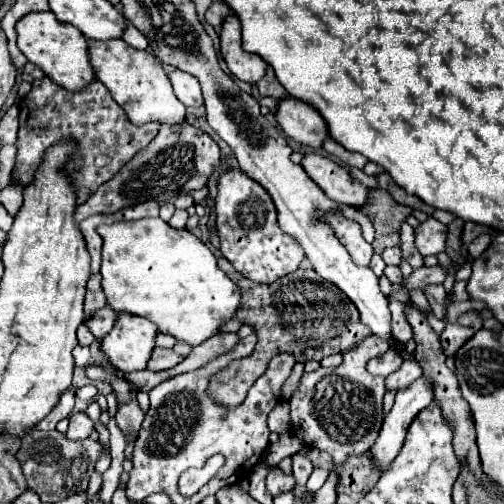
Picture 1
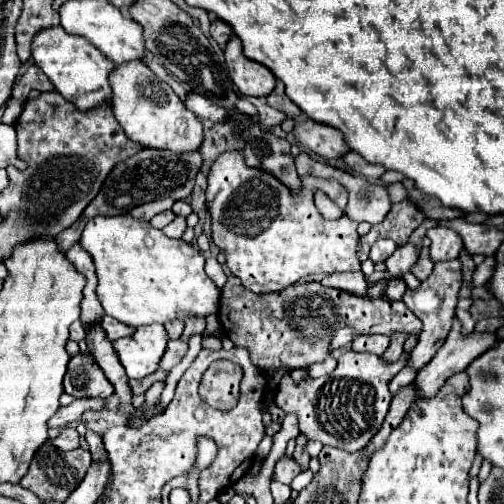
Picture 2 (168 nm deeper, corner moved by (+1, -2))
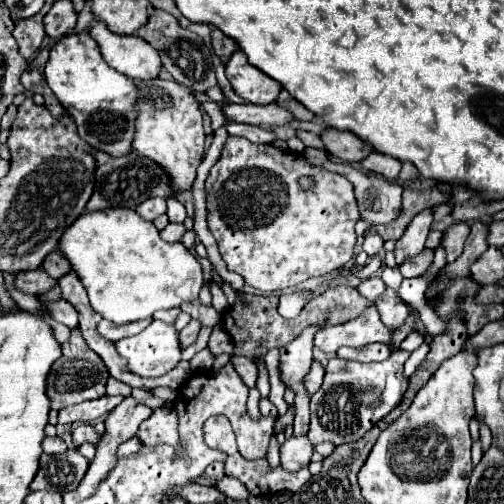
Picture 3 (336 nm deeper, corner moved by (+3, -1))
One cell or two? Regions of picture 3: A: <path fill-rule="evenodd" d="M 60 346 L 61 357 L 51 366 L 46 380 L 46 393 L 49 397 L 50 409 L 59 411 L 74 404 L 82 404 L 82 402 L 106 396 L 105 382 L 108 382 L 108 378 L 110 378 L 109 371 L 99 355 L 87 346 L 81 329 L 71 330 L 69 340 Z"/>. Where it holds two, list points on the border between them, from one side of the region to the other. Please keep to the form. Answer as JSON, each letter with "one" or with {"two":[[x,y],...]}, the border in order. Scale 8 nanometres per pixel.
{"A":"one"}

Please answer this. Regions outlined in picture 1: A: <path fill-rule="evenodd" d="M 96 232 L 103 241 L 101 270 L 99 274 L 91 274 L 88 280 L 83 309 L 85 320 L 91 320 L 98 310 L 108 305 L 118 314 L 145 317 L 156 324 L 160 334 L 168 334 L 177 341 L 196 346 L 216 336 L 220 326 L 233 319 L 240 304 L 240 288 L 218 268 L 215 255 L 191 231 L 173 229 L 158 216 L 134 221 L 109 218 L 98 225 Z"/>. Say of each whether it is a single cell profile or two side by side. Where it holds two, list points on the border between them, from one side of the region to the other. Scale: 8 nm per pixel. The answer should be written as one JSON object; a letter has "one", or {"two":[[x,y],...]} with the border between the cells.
{"A":{"two":[[100,273],[100,285],[107,304]]}}

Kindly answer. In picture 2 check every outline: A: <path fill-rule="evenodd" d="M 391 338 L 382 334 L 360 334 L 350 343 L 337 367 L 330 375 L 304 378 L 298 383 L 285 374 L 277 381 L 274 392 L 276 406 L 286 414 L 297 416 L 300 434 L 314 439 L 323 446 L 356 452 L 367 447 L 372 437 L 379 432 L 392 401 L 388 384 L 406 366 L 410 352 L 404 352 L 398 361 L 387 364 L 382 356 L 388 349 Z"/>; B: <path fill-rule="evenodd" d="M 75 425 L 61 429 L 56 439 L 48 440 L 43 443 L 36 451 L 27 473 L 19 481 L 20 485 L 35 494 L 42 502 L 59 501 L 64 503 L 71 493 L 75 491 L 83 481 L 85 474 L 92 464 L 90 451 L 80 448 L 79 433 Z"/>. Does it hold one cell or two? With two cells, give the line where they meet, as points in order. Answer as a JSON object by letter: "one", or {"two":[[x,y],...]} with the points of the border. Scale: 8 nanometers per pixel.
{"A":{"two":[[349,347],[357,351],[370,351],[381,356]]},"B":{"two":[[50,440],[51,443],[61,450],[79,448]]}}

